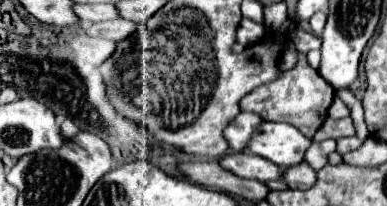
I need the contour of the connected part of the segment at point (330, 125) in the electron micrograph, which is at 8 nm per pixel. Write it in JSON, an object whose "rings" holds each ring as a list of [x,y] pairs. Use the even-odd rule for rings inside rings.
{"rings":[[[326,118],[326,122],[320,126],[320,130],[318,130],[318,132],[316,132],[316,136],[314,136],[314,140],[316,140],[316,142],[326,140],[326,136],[328,136],[328,138],[338,140],[338,138],[348,136],[350,132],[354,132],[354,134],[356,134],[356,128],[354,128],[354,124],[350,124],[350,118],[342,118],[342,120]],[[322,132],[324,132],[324,134],[322,134]]]}

